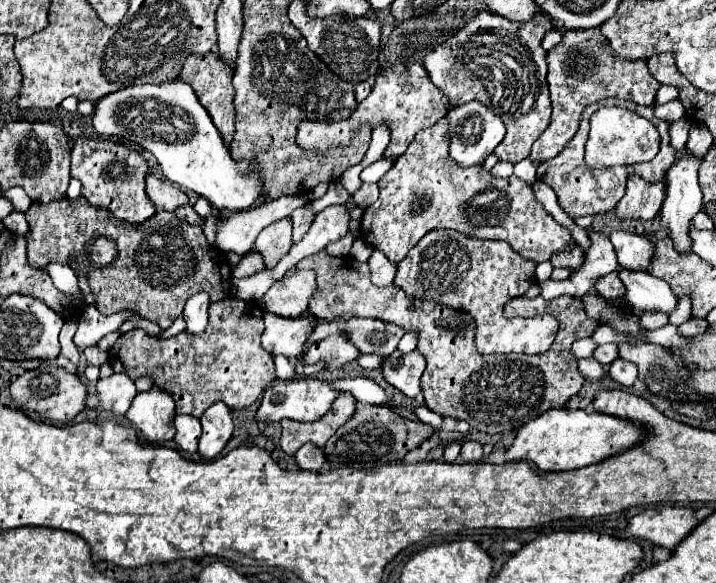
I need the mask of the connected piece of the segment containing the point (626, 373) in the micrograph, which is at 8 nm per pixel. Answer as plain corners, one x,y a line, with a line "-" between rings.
617,359
609,367
609,375
617,383
621,383
625,387
631,387
635,383
635,379
637,379
637,367
635,365
621,365
621,359

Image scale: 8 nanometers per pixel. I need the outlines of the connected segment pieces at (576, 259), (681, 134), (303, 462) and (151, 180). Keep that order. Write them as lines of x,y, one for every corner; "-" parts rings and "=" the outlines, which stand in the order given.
573,247
567,253
553,255
551,257
551,263
553,263
553,267
569,267
569,269
577,271
579,265
583,263
583,251
581,251
581,247
=
681,117
677,121
671,123
669,127
669,133
671,133
671,145
675,147
677,153
681,153
683,145
687,143
687,133
689,133
689,127
691,127
691,121
687,117
=
305,443
297,453
295,453
295,459
299,463
301,469
305,471
319,471
321,465
325,463
325,453
321,447
313,445
313,443
=
147,175
147,195
153,201
153,205
163,211
175,211
177,207
183,207
189,203
189,197
185,195
185,191
153,175

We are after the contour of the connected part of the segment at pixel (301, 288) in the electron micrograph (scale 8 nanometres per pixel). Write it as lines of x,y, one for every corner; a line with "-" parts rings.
289,271
281,281
259,299
263,307
281,317
299,317
309,305
309,297
315,289
315,277
309,271

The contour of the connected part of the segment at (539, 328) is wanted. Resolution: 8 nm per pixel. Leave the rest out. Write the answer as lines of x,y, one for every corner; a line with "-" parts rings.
437,229
429,231
409,253
407,257
397,265
397,275
395,275
395,285
407,293
407,297
427,297
435,303
443,303
461,311
471,313
475,319
475,345
479,353
491,355
491,353
545,353
551,343
555,341
559,323
551,314
542,314
531,318
503,317
503,303
511,297
525,295
525,291
535,283
535,263
523,259
517,255
509,243
505,241
483,241
483,239
473,239
465,237
463,233
451,231
451,229

